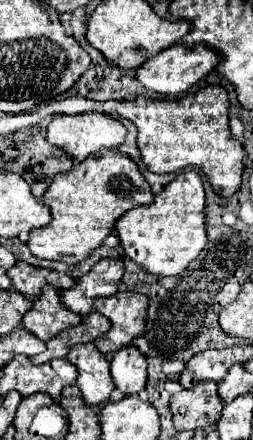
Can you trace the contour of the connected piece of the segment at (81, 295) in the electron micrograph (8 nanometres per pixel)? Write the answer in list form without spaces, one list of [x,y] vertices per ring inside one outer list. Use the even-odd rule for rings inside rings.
[[[104,258],[94,264],[94,268],[76,280],[76,284],[68,290],[60,292],[60,300],[72,308],[72,312],[84,316],[92,310],[94,298],[112,296],[118,292],[118,282],[122,280],[124,264],[122,260]]]

